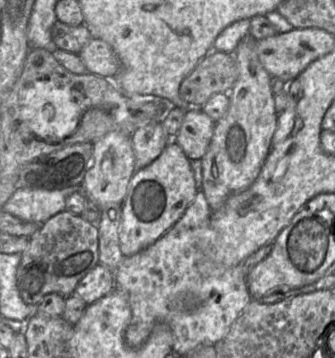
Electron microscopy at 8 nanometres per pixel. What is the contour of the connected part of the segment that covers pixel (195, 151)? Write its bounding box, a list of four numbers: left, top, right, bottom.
[172,110,216,160]

